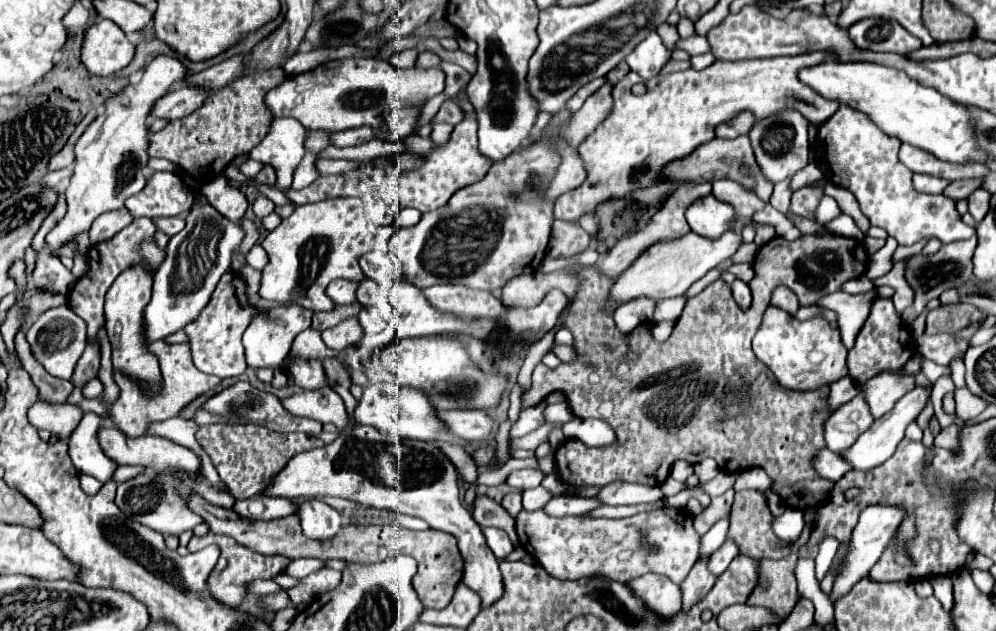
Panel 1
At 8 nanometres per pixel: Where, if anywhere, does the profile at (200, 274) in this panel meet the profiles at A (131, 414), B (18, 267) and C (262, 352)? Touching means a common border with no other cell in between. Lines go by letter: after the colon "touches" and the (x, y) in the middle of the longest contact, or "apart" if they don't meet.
A: touches (157, 340)
B: apart
C: apart

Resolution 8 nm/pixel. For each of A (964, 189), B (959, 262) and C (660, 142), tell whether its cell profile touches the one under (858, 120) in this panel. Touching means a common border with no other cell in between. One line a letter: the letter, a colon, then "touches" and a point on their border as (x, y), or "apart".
A: touches (949, 197)
B: touches (958, 240)
C: touches (830, 117)

